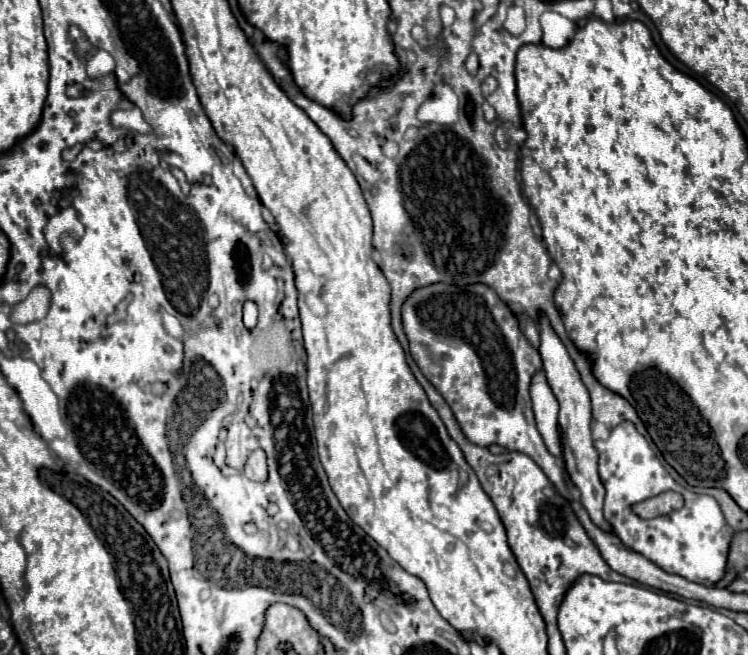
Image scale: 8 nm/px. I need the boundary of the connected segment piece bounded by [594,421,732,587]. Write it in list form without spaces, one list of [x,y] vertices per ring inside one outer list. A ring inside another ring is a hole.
[[[620,423],[610,431],[608,439],[594,441],[594,447],[600,455],[598,473],[606,487],[604,517],[612,525],[612,533],[628,549],[644,555],[648,561],[656,563],[668,573],[676,573],[704,587],[712,587],[718,579],[722,579],[732,529],[726,531],[726,519],[716,499],[696,495],[678,485],[660,463],[660,458],[649,441],[636,431],[634,423]],[[670,489],[678,491],[684,497],[682,509],[668,515],[658,515],[654,519],[640,519],[632,511],[634,503],[646,501]]]

